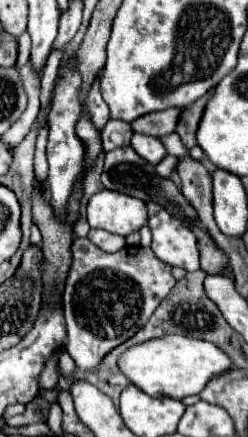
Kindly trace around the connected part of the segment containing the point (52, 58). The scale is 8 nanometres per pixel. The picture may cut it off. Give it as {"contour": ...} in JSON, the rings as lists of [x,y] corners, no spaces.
{"contour":[[[52,50],[45,65],[43,77],[41,80],[41,95],[40,95],[40,112],[46,108],[48,100],[53,90],[54,83],[58,73],[58,67],[64,50]]]}

